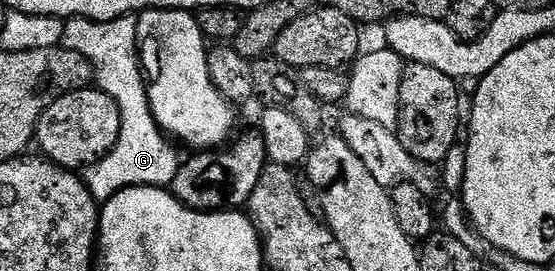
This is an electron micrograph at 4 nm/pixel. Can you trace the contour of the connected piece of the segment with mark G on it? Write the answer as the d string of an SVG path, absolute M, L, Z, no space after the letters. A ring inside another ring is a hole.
M137 16L117 17L111 21L90 21L87 17L75 17L67 20L63 27L60 45L61 48L76 51L90 60L90 65L94 68L97 88L103 89L108 96L116 99L120 107L120 139L116 143L116 147L112 147L112 151L103 161L98 161L95 165L89 166L84 173L86 186L90 189L95 201L104 203L112 195L116 195L133 185L173 186L178 174L180 156L178 157L177 151L173 149L175 146L172 144L171 138L159 129L150 110L142 62L138 60Z

